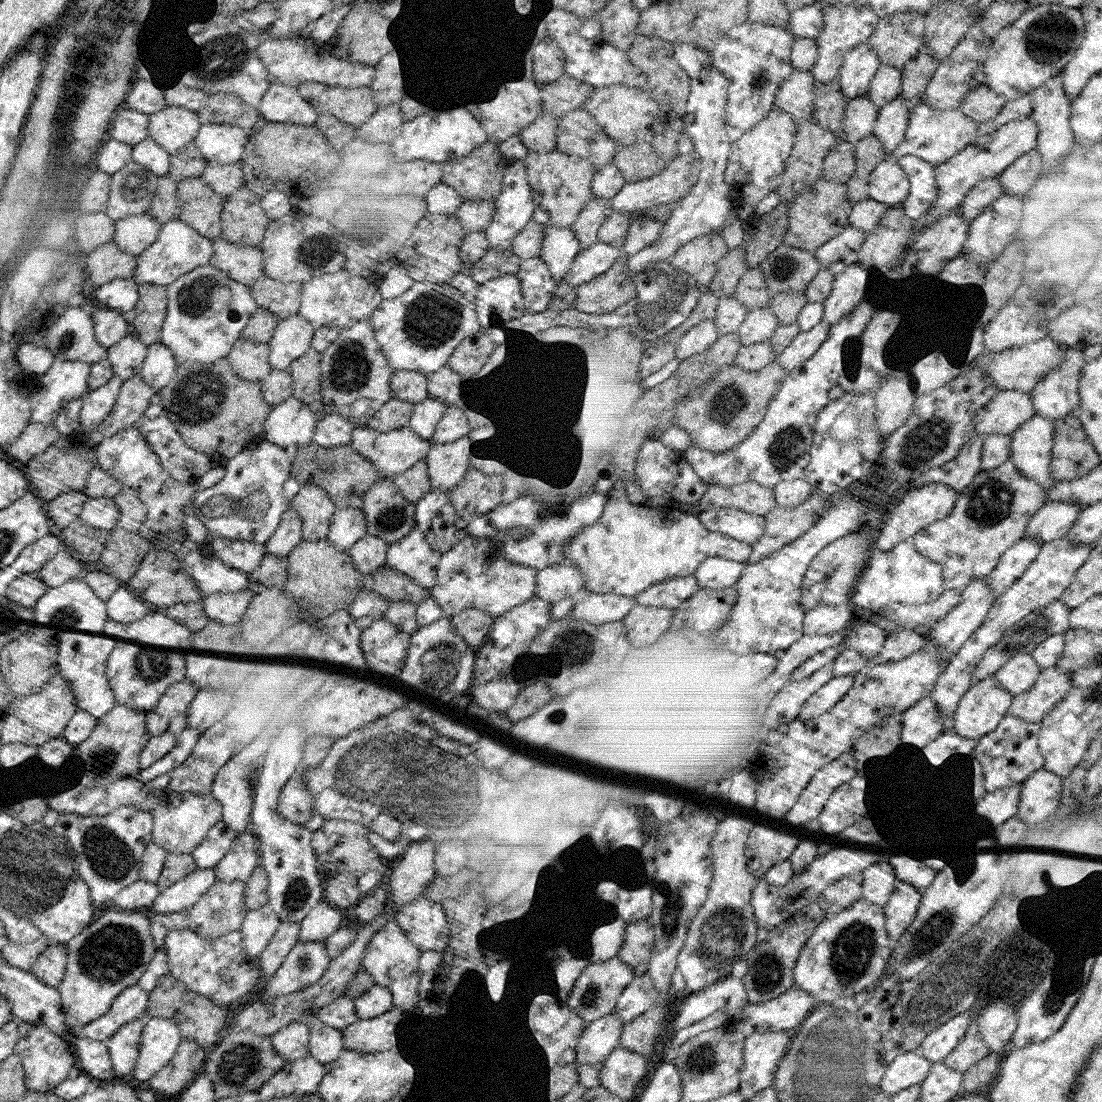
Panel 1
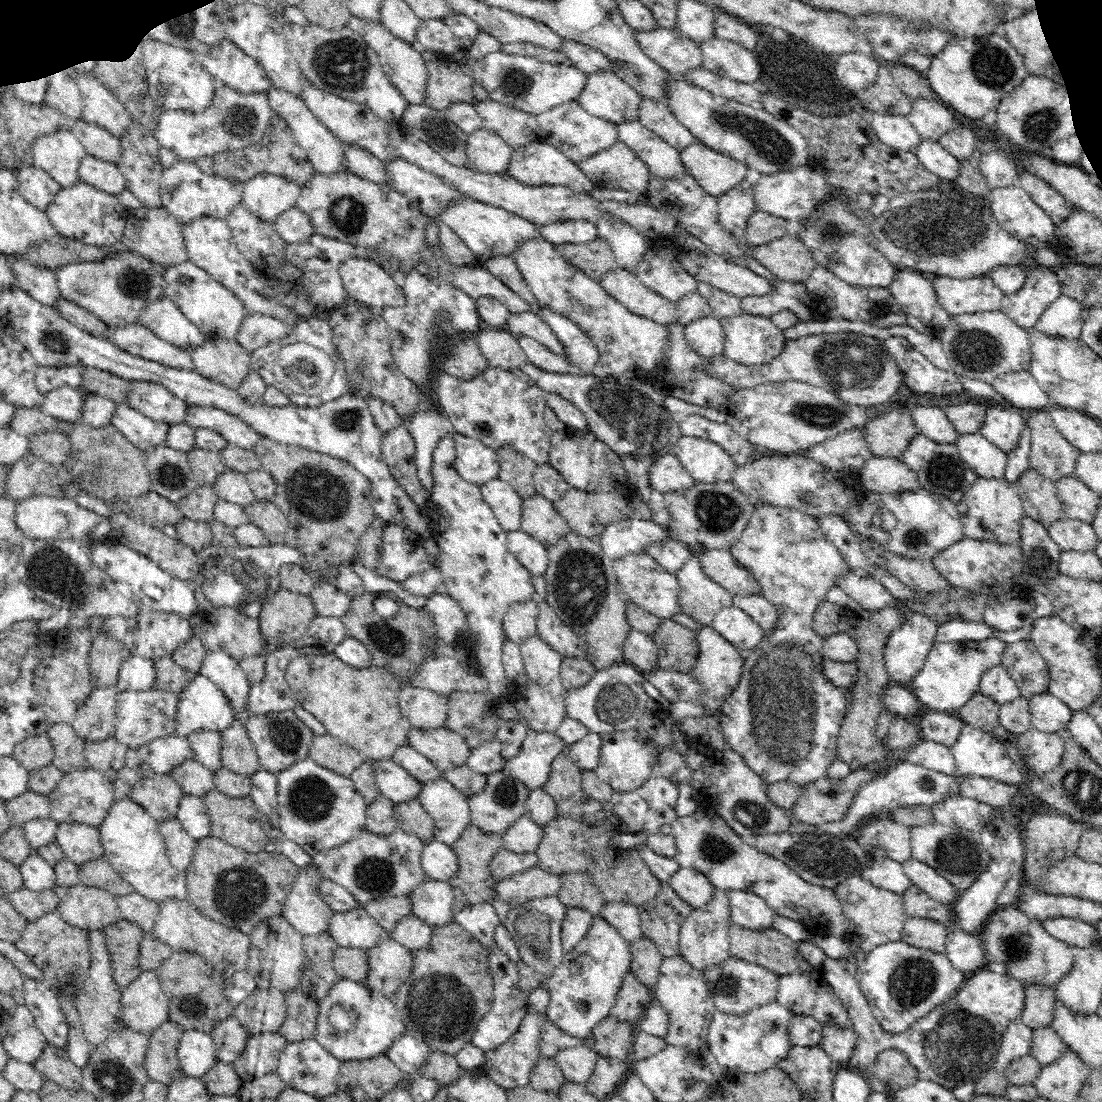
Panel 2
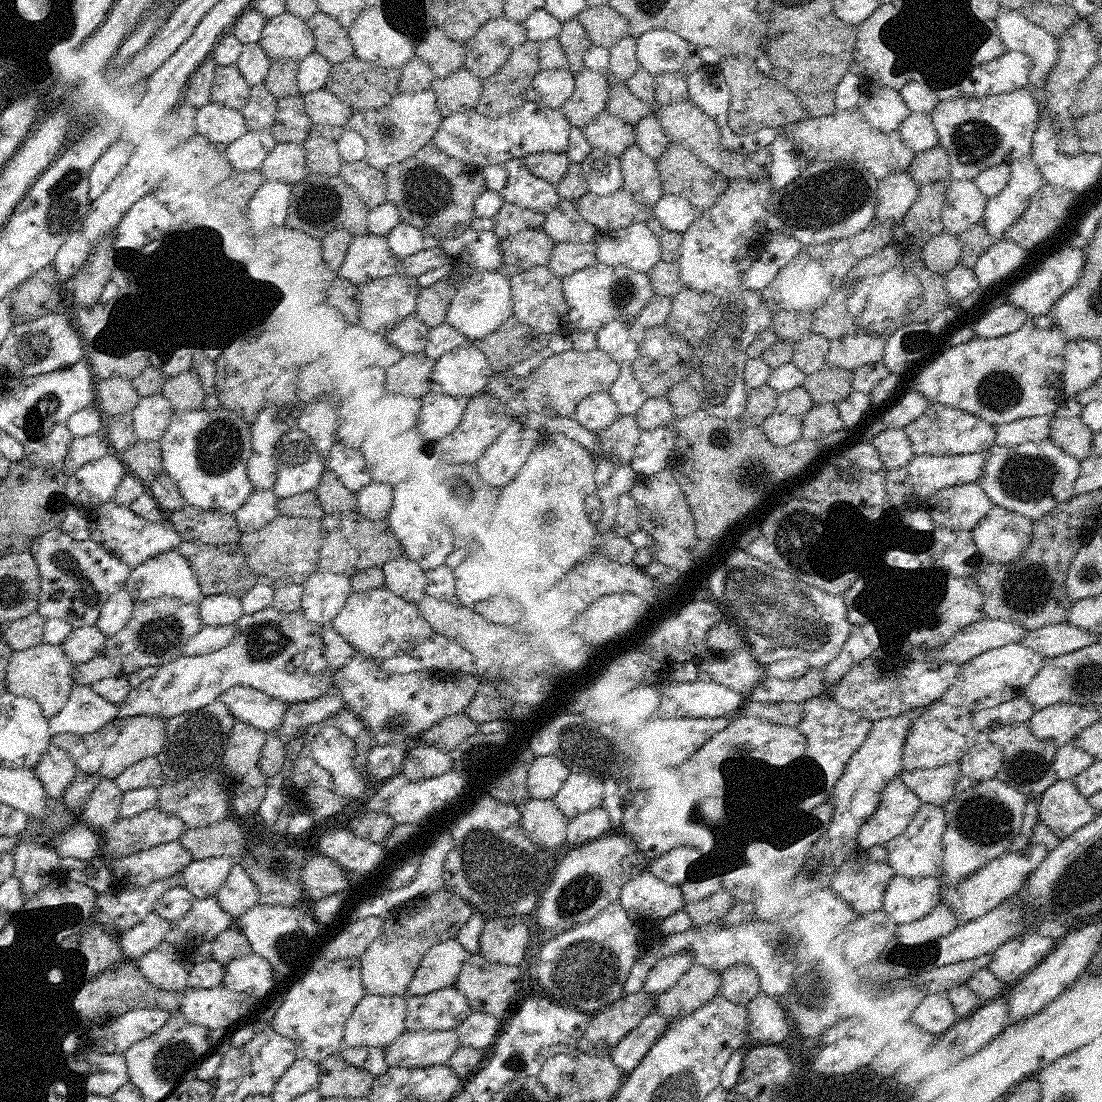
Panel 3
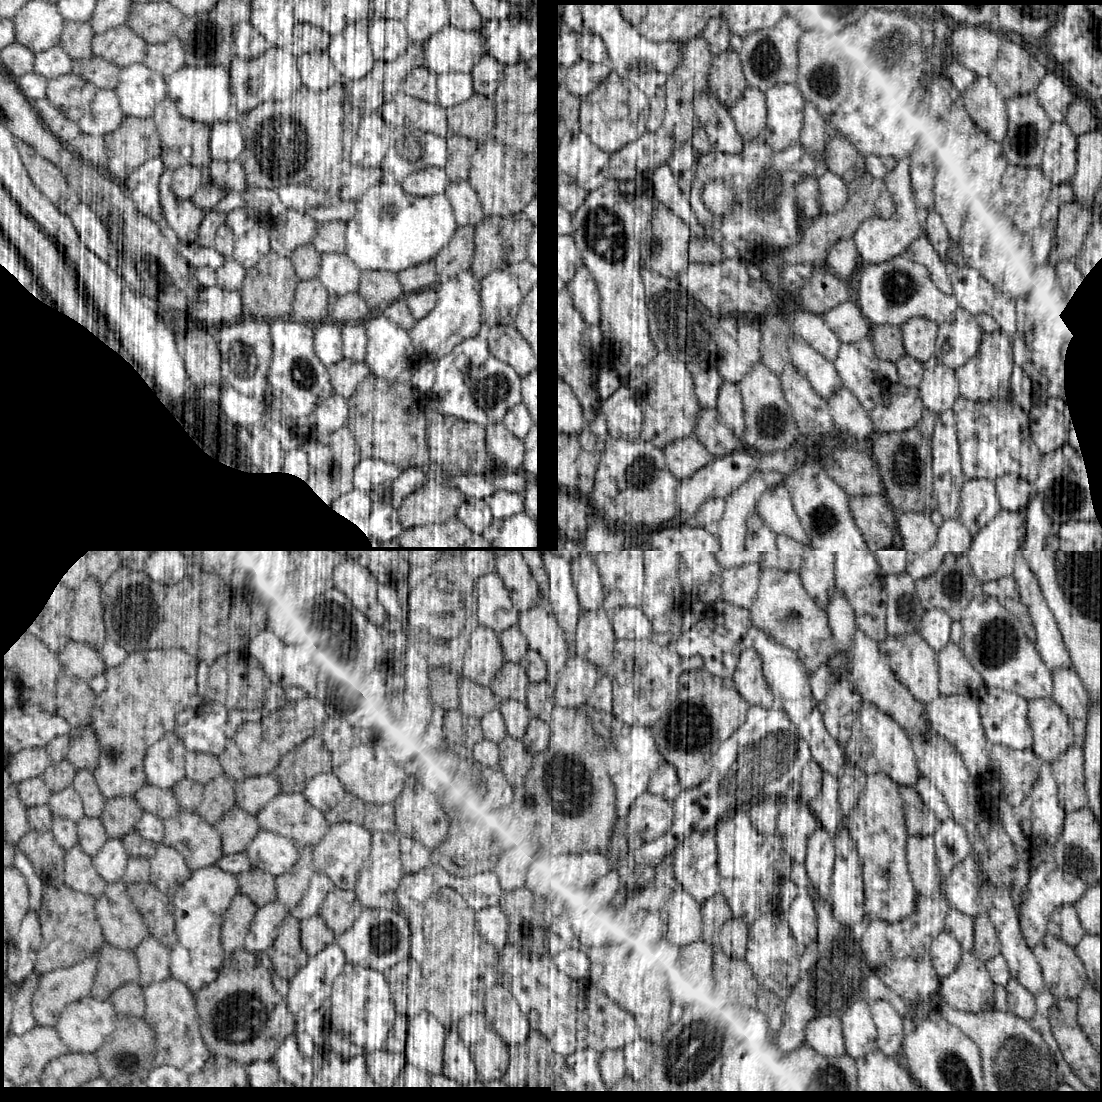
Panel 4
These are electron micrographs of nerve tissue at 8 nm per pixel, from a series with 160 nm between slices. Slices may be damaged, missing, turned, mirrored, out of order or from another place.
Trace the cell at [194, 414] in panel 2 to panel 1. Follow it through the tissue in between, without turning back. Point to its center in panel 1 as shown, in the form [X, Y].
[807, 344]

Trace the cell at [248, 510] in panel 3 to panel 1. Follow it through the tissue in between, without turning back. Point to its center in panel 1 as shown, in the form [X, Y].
[225, 608]

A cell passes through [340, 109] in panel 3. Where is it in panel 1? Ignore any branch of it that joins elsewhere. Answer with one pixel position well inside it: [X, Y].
[225, 179]

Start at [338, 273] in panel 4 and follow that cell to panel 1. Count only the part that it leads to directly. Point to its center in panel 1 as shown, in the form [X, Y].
[100, 514]

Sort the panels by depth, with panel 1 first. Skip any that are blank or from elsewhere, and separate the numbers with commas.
1, 2, 4, 3

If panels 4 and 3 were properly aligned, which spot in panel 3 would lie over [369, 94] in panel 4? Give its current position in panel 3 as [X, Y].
[323, 394]

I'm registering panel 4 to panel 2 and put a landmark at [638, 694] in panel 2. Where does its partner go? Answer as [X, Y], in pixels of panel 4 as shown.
[664, 80]

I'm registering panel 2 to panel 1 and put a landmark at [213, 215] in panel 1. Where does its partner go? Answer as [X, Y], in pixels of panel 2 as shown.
[266, 1041]

